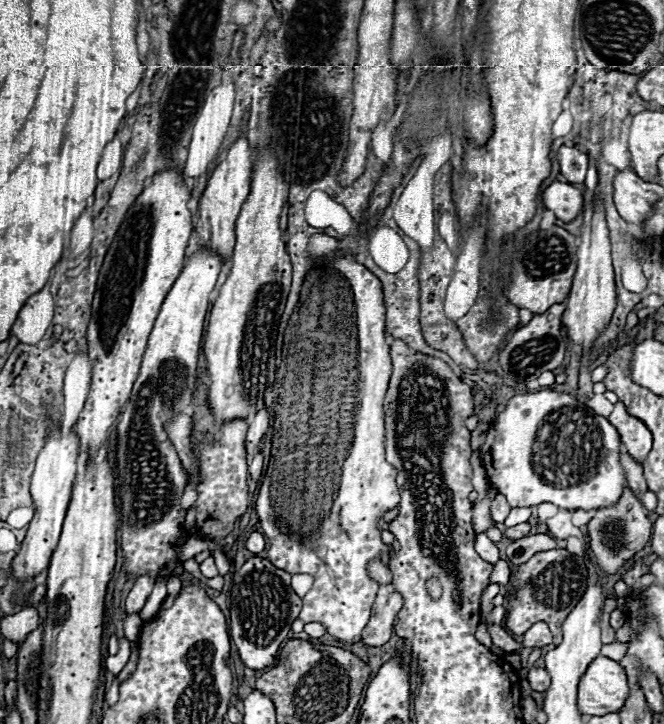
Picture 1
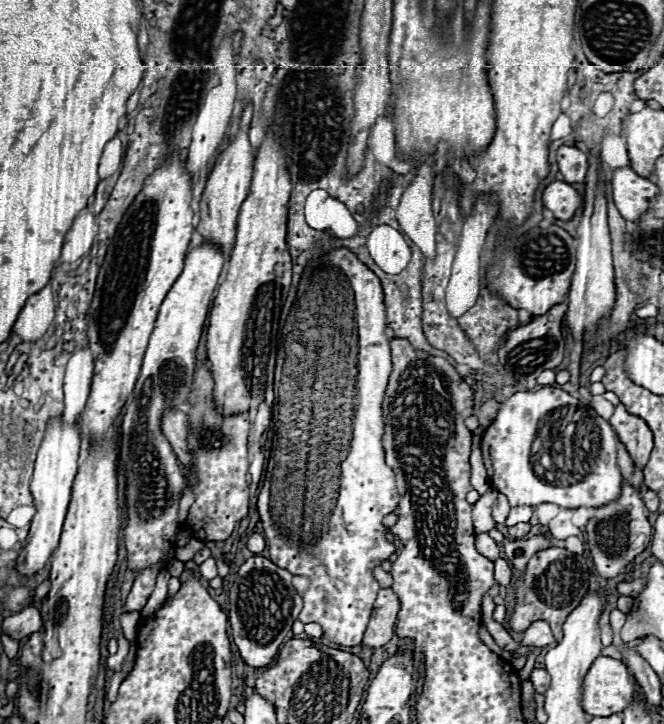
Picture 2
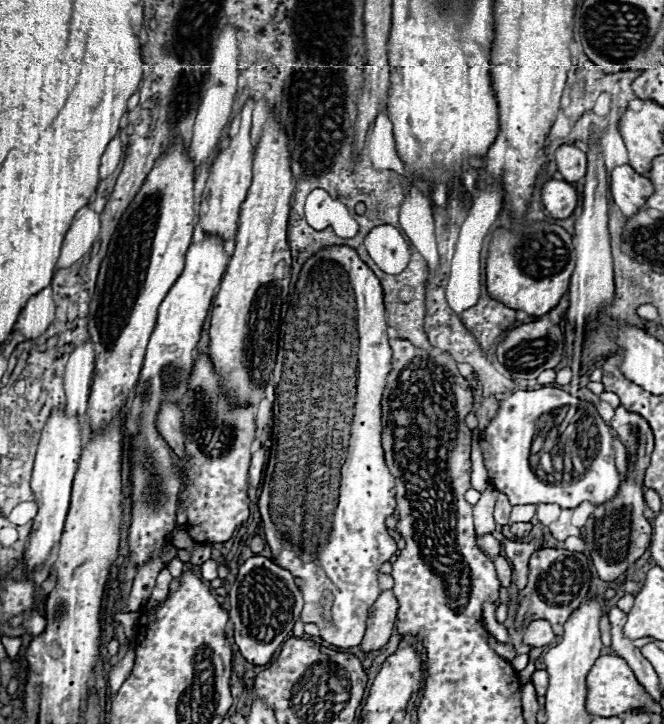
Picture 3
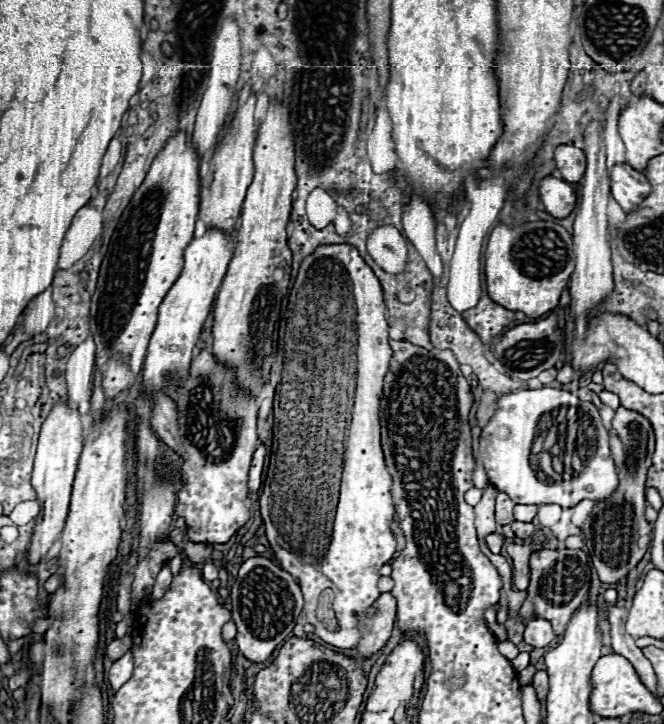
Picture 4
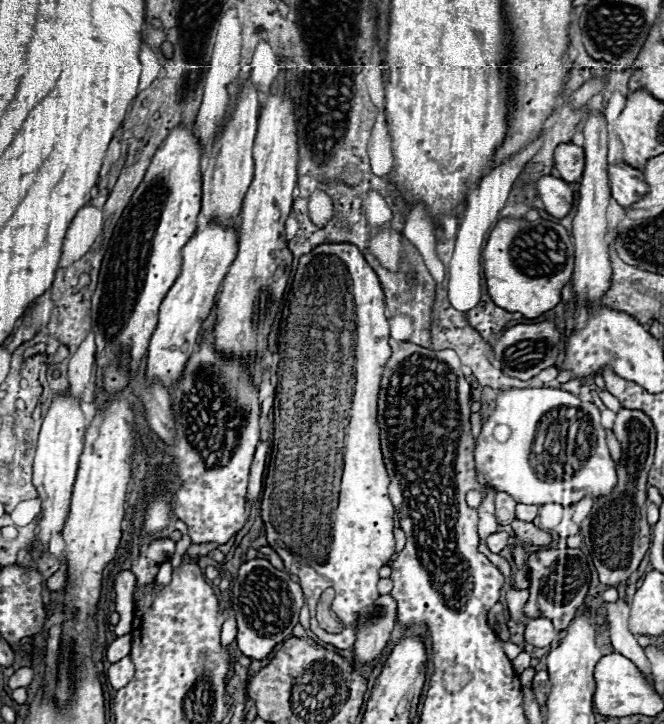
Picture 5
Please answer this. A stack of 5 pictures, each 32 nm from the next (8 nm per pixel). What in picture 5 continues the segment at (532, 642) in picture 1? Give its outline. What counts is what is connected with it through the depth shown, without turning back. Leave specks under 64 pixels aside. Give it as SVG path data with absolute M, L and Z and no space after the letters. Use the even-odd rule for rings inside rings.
M534 618L534 620L530 620L530 622L526 624L526 634L524 634L524 638L526 638L528 644L542 648L542 646L552 644L552 640L554 640L556 634L558 634L558 632L554 630L552 620L548 620L548 618Z

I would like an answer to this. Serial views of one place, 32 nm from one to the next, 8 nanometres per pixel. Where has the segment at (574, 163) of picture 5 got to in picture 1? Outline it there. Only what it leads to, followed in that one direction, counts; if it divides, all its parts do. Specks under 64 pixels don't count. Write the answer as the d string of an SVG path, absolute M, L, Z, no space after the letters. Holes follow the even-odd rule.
M562 146L558 150L558 162L560 162L560 174L570 182L570 184L580 184L586 178L588 170L588 154L580 152L578 148Z

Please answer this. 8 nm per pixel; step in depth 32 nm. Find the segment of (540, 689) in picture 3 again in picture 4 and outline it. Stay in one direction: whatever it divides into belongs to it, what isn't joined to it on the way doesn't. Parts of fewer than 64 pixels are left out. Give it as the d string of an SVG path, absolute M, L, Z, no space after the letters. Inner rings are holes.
M538 670L538 672L534 674L532 686L534 686L534 690L536 690L536 696L538 696L538 700L540 700L540 702L542 702L542 700L546 700L546 696L548 696L548 690L550 690L550 684L548 684L548 674L546 674L546 670Z

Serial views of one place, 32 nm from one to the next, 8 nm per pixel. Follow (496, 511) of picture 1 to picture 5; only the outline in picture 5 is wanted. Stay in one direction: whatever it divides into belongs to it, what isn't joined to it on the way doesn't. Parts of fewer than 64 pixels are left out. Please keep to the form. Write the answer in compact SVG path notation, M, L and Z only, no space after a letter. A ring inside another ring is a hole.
M496 492L494 504L496 504L498 524L506 526L506 524L510 524L510 522L516 518L516 500L514 500L510 494L506 494L506 492Z

